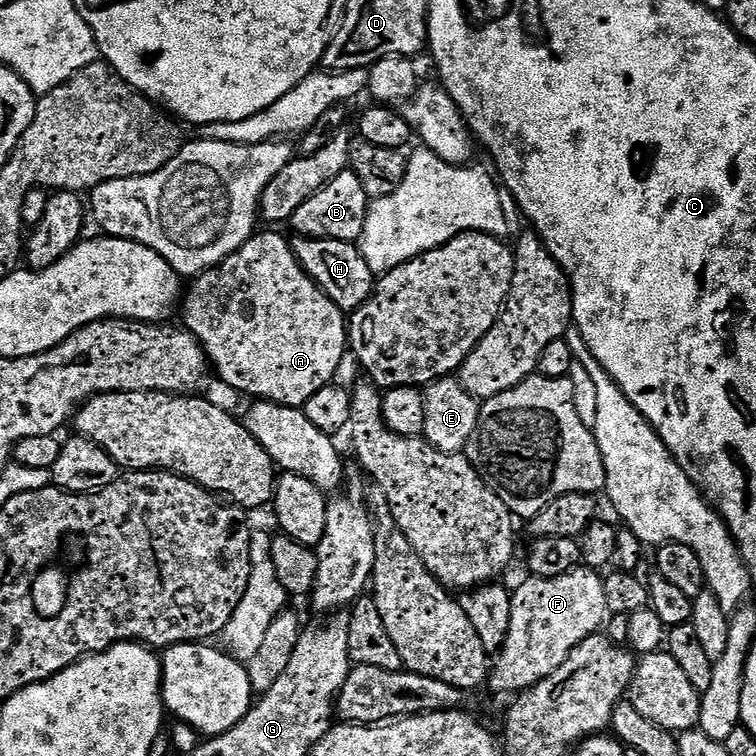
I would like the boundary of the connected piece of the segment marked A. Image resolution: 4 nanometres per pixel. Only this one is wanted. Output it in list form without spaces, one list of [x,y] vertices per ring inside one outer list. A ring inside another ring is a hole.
[[[276,230],[264,231],[268,232],[257,231],[234,254],[227,256],[222,263],[215,264],[213,268],[208,268],[200,273],[189,283],[192,284],[189,288],[187,285],[186,291],[182,296],[182,316],[184,312],[182,324],[183,327],[194,334],[194,338],[198,338],[198,342],[204,347],[204,352],[208,356],[208,363],[214,369],[215,375],[219,380],[234,386],[234,390],[238,390],[245,397],[252,396],[248,398],[269,400],[272,404],[284,404],[287,408],[303,409],[304,403],[314,394],[318,394],[318,390],[322,390],[337,379],[336,371],[339,370],[340,363],[344,360],[344,352],[346,356],[350,348],[348,324],[346,323],[345,313],[341,312],[339,306],[304,273],[302,266],[292,252],[289,237],[287,235],[285,237],[279,236],[276,233],[279,231]]]

